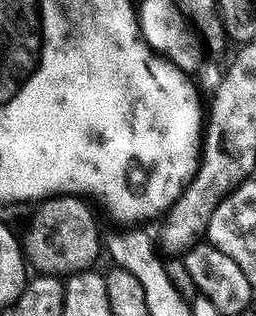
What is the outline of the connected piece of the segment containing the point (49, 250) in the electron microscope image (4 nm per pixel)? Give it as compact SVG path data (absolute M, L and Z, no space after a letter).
M63 194L60 196L49 197L33 209L29 217L26 228L26 240L24 236L24 255L28 261L29 267L35 273L43 276L57 276L65 278L73 276L76 272L85 272L93 269L98 260L98 255L104 252L104 236L98 233L98 220L94 217L94 212L89 208L87 201L81 196L73 194Z

